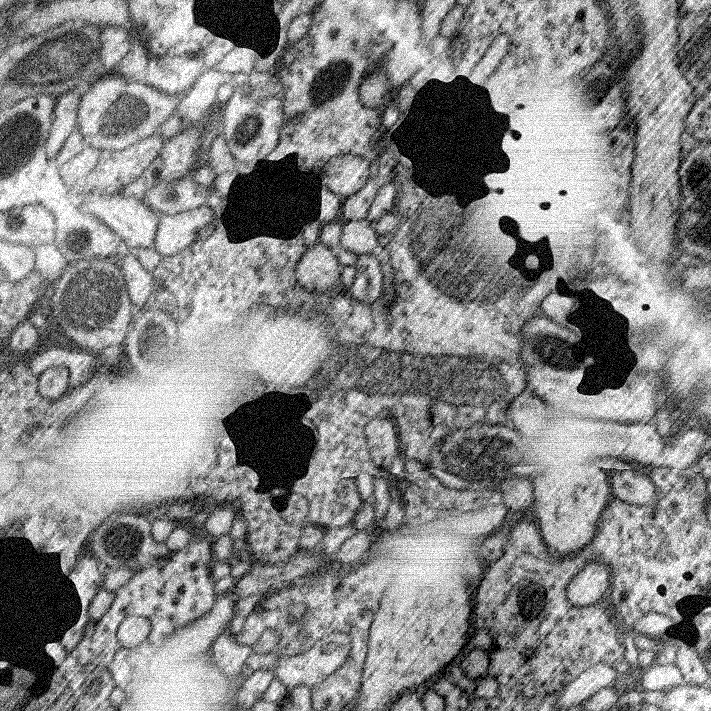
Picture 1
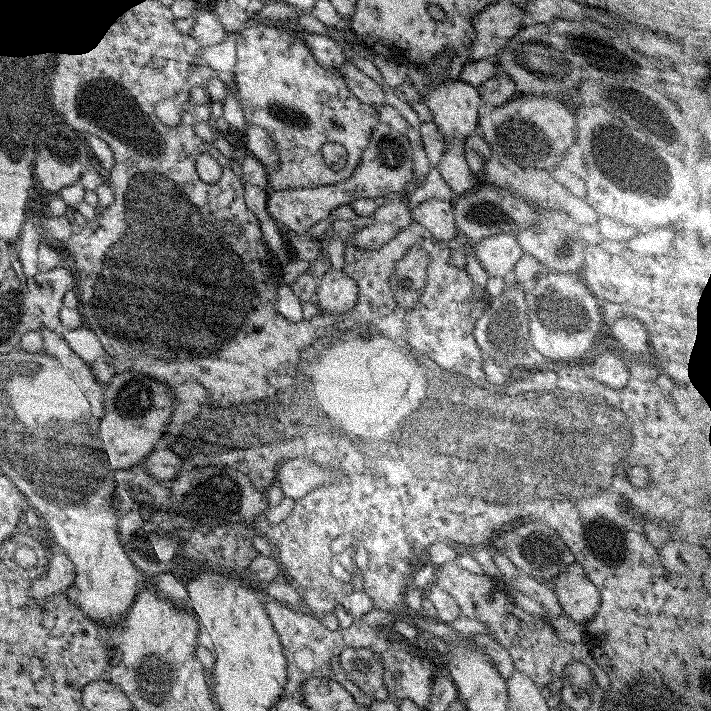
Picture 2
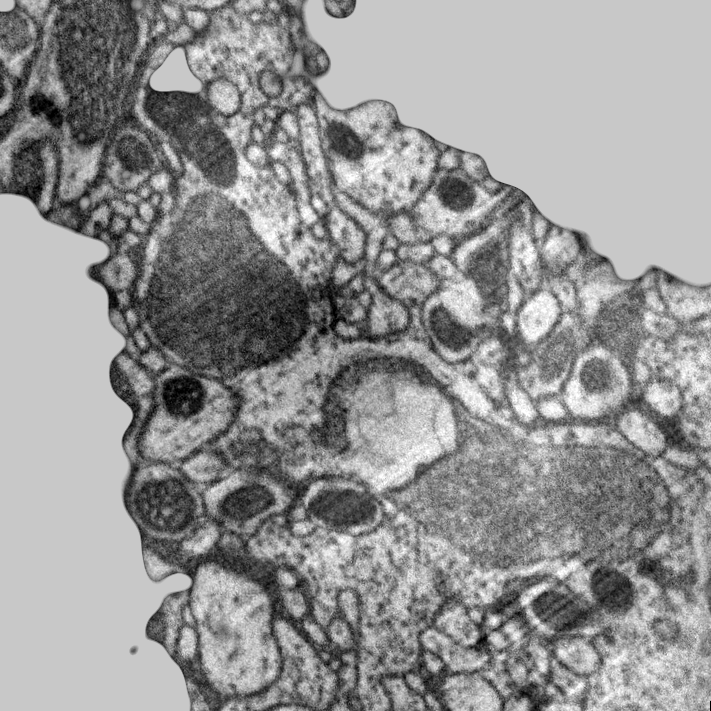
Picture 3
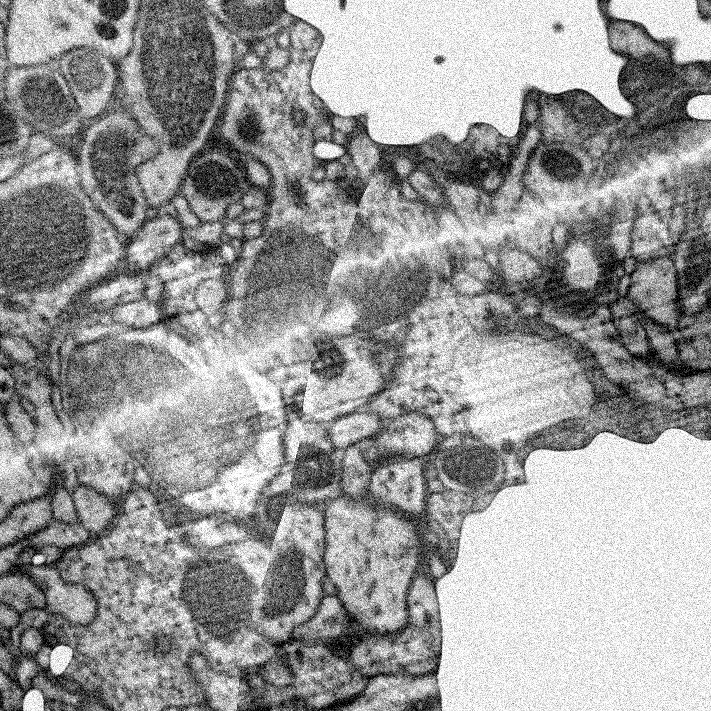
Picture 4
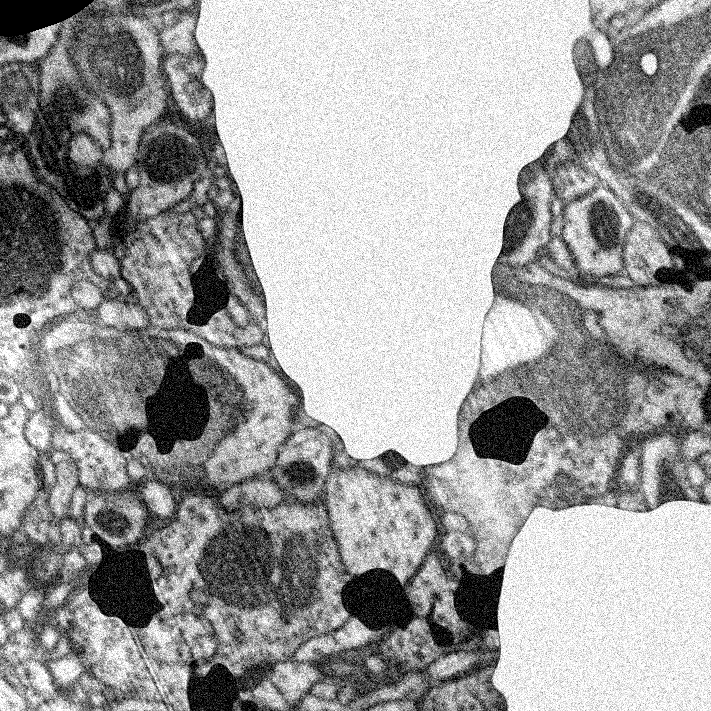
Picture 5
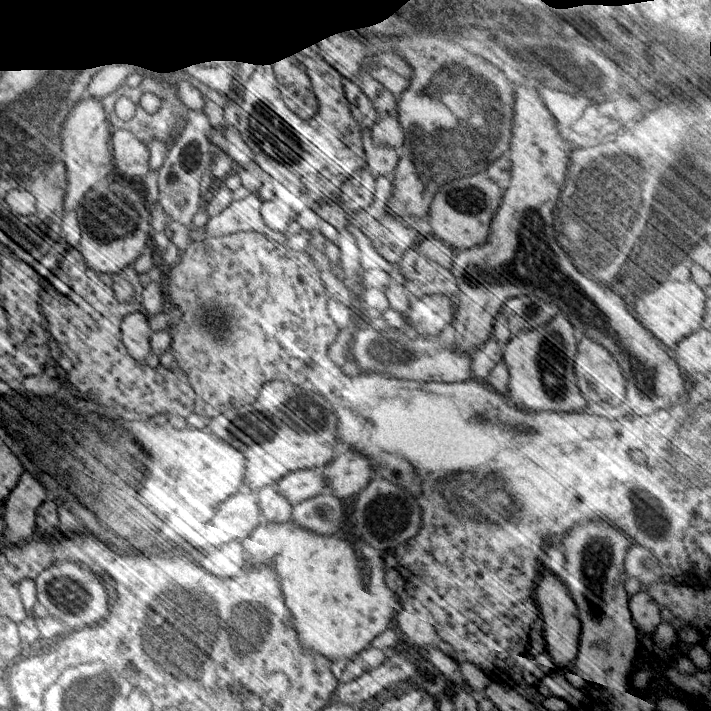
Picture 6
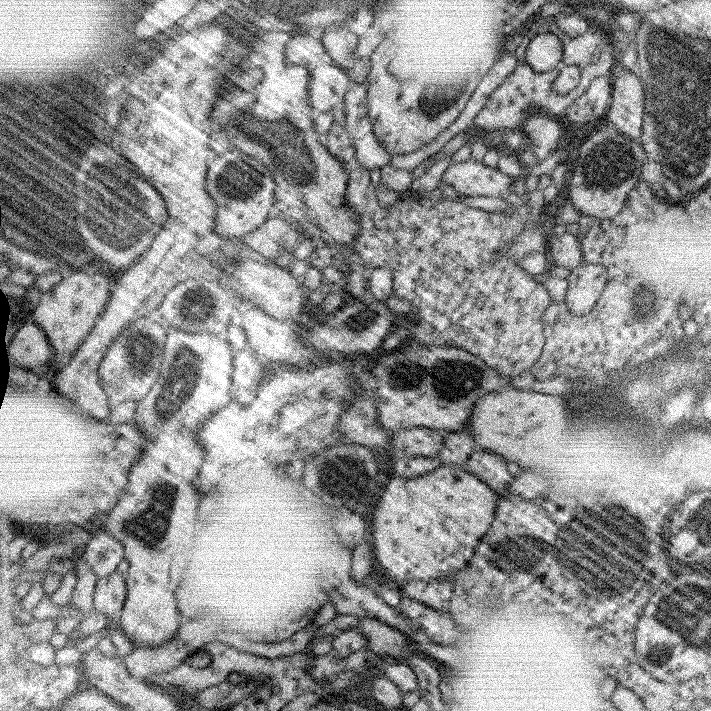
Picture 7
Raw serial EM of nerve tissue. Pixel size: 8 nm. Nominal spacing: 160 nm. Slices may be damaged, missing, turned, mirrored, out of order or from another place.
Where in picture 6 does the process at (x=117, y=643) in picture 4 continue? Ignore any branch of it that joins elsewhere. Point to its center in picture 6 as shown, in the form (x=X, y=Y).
(x=182, y=636)

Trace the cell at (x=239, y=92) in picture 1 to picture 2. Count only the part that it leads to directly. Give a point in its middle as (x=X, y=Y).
(x=385, y=168)

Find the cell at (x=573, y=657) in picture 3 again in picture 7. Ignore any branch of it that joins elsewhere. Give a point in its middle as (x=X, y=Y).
(x=110, y=592)

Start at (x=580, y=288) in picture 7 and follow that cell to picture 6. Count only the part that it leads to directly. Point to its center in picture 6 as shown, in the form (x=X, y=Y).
(x=135, y=332)

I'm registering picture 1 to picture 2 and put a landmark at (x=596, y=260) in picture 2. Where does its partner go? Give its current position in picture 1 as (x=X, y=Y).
(x=53, y=254)

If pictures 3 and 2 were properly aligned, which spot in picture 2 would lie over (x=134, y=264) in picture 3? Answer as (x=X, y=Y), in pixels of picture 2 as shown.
(x=83, y=263)

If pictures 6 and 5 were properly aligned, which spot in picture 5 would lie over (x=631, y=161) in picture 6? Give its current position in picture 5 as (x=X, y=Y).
(x=674, y=39)

